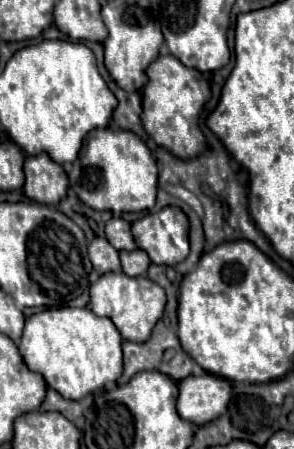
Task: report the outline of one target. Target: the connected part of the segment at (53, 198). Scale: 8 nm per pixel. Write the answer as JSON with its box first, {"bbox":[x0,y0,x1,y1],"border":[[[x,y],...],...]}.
{"bbox":[24,154,68,206],"border":[[[48,154],[28,156],[24,162],[24,194],[40,204],[58,206],[66,196],[68,176],[64,168],[50,160]]]}

